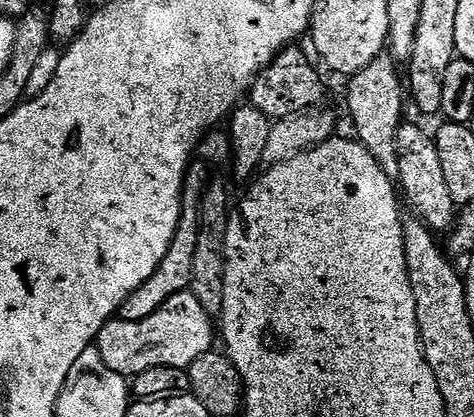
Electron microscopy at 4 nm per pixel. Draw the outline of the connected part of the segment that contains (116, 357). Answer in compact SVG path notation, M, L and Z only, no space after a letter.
M191 291L173 294L161 310L149 314L141 322L129 322L112 318L99 331L97 347L105 366L109 370L117 370L117 374L133 378L145 370L153 370L153 366L173 366L174 368L190 368L197 358L212 351L214 340L217 340L217 328L213 318L208 315L201 302Z

